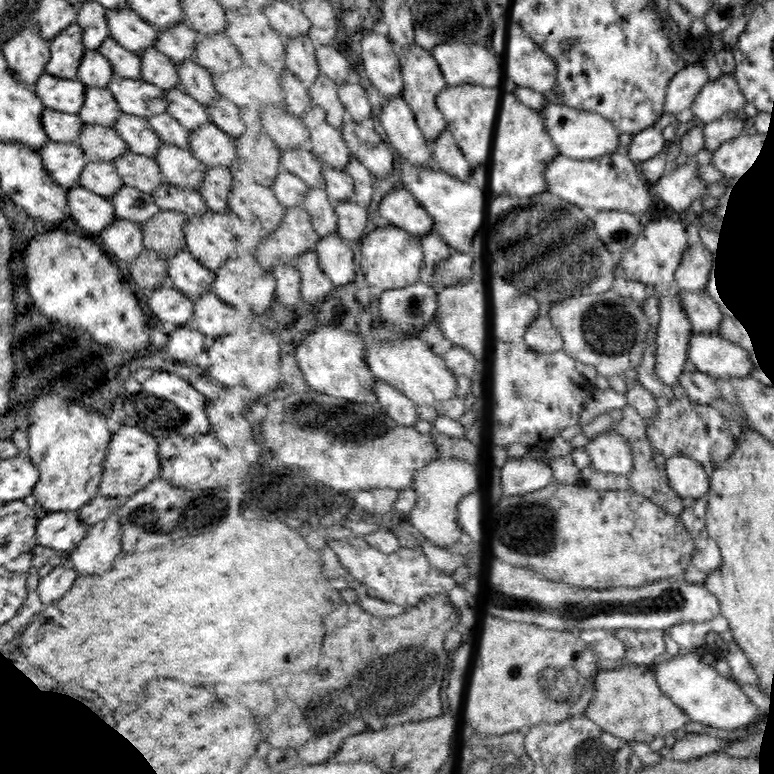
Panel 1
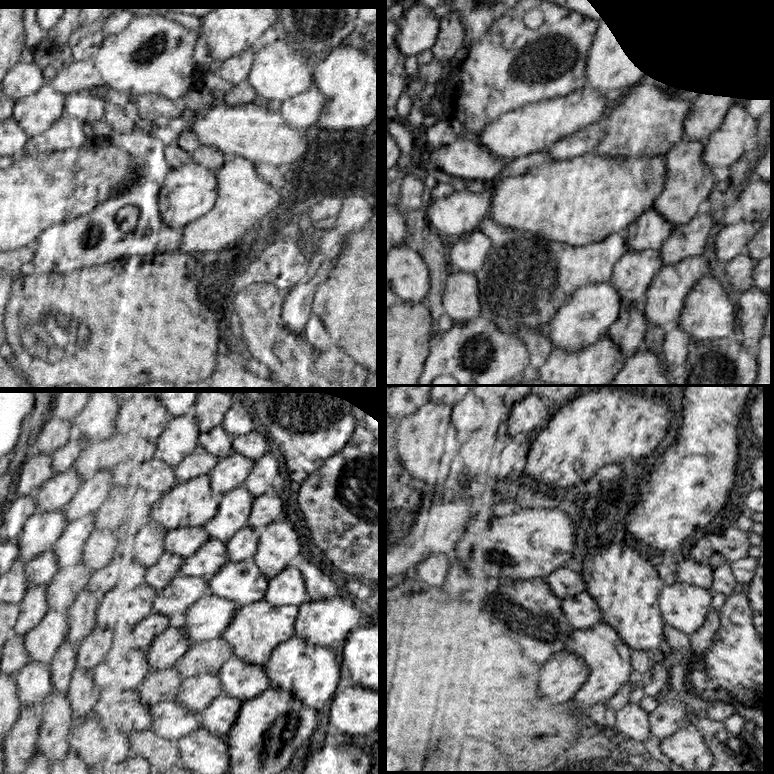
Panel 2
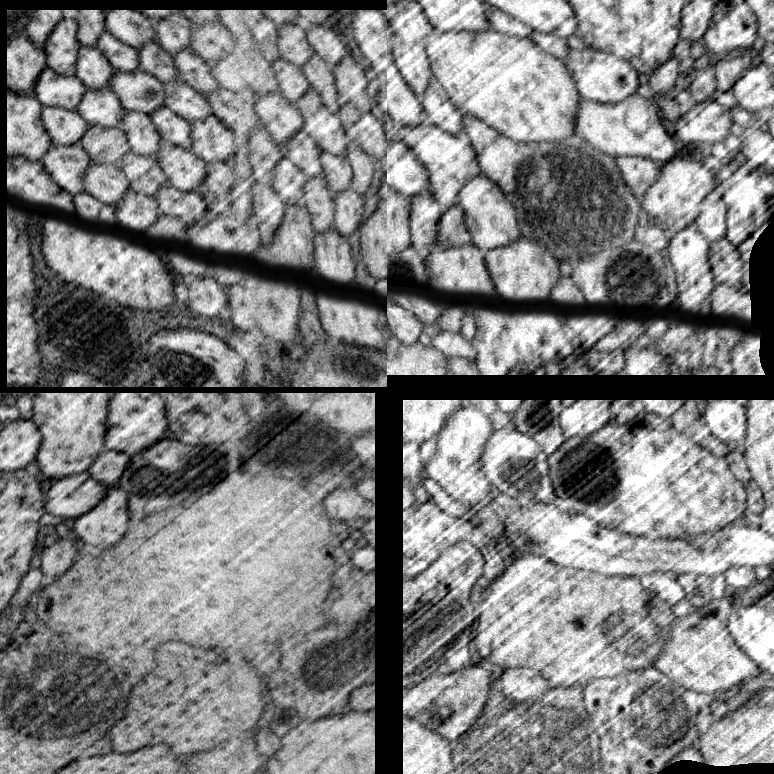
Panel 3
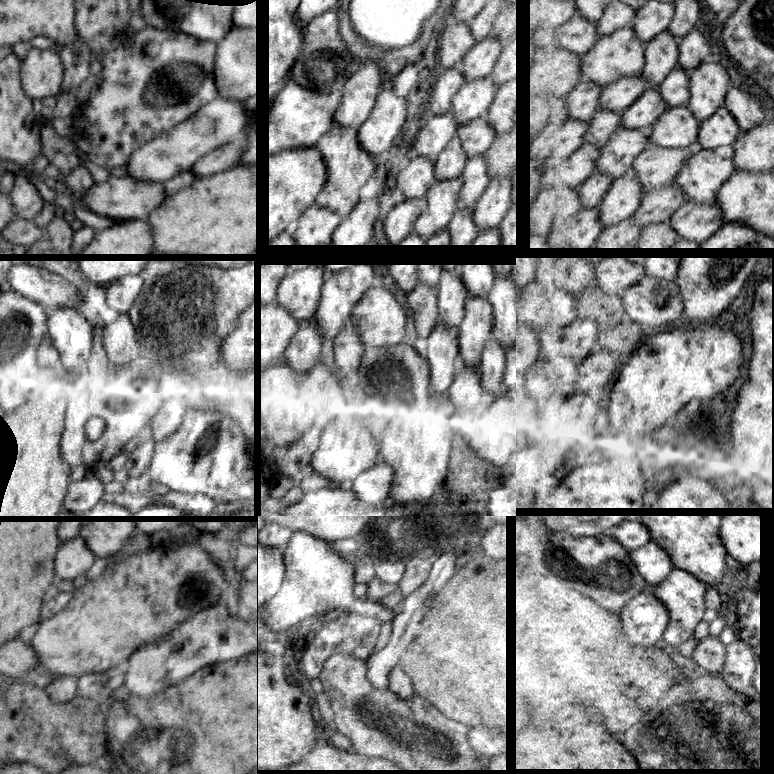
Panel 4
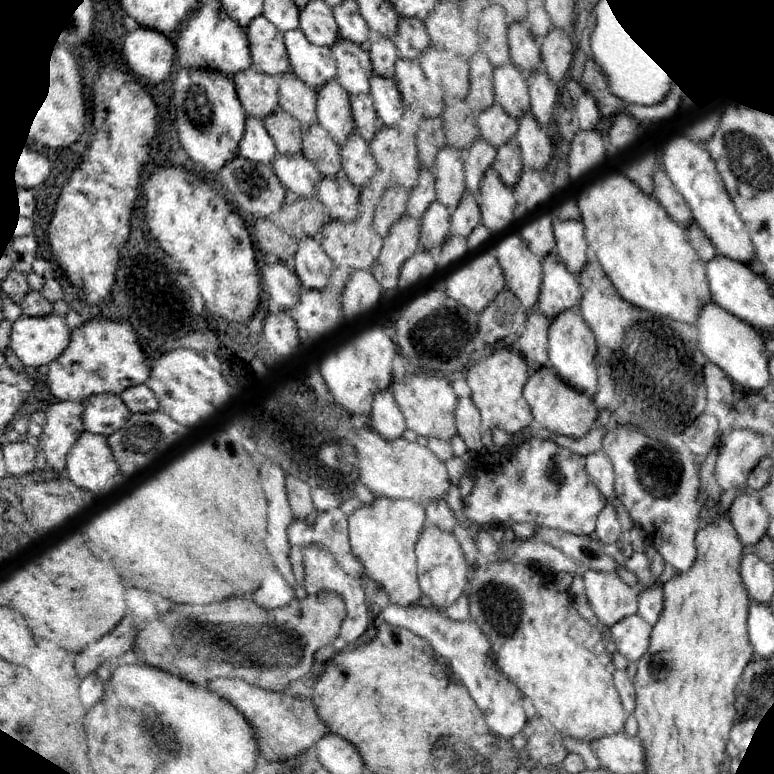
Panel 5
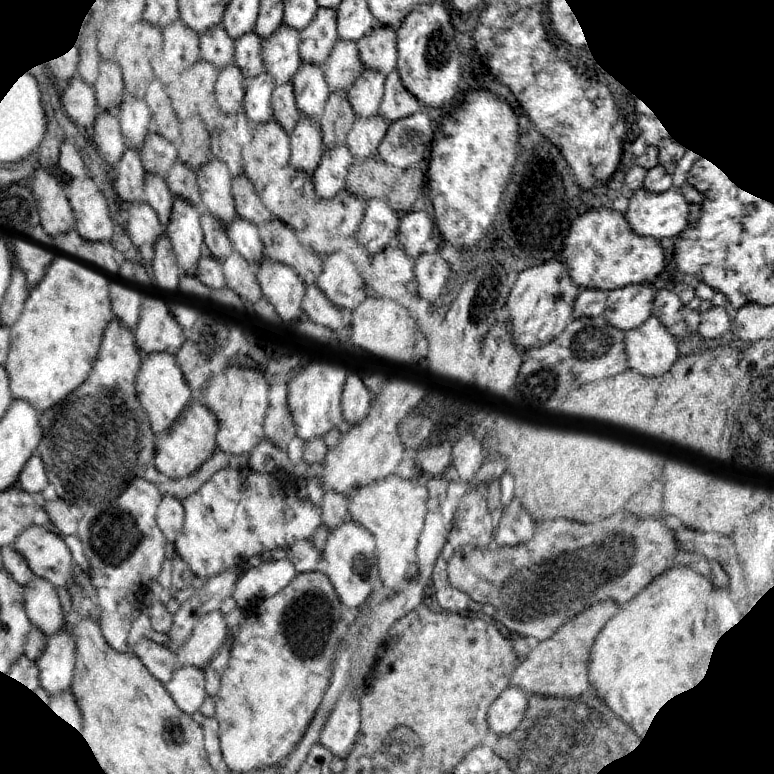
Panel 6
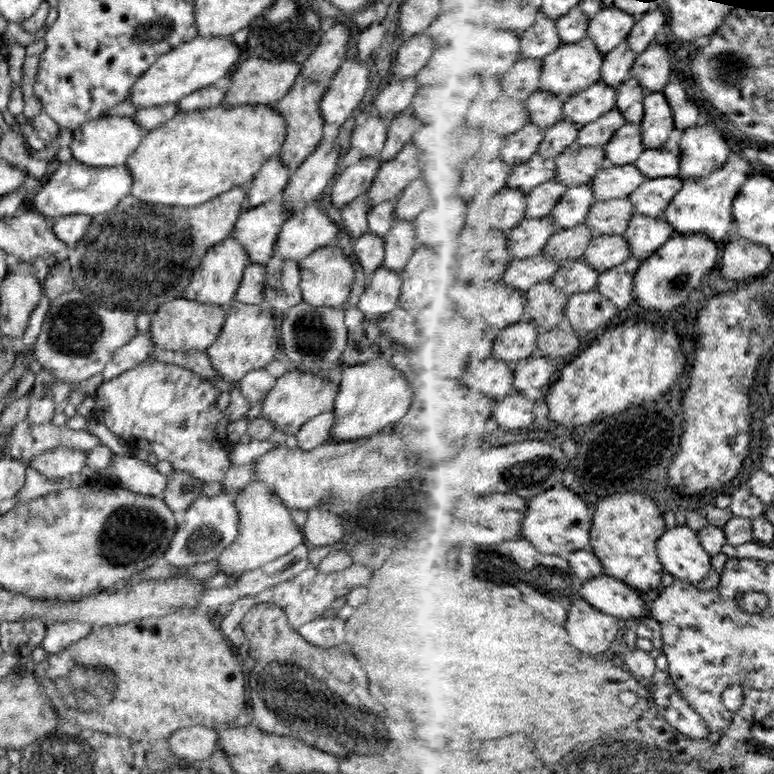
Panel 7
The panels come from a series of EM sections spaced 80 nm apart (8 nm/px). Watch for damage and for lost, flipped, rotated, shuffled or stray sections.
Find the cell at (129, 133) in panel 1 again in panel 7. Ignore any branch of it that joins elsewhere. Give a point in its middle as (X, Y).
(573, 207)

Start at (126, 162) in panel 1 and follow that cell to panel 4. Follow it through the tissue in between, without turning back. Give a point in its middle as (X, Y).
(620, 239)

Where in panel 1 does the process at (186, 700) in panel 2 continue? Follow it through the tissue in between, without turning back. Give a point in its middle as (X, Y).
(101, 178)

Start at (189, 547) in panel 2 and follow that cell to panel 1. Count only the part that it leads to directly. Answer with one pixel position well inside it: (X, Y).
(132, 34)

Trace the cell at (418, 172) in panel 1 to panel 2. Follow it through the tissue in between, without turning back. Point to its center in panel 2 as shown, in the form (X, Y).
(630, 275)

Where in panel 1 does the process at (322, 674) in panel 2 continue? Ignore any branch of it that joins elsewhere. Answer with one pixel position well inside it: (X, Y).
(12, 113)

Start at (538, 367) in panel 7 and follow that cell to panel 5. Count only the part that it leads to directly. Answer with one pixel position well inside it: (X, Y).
(283, 287)

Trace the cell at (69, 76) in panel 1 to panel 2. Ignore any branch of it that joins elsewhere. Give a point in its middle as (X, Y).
(278, 544)

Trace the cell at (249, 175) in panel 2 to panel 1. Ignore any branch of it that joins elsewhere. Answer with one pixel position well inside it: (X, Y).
(447, 481)

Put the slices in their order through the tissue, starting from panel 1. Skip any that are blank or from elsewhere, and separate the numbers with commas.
1, 3, 7, 6, 5, 4, 2

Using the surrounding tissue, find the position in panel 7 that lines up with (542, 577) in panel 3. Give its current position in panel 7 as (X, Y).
(185, 637)

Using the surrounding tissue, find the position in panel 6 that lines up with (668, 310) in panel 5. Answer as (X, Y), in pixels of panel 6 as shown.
(51, 403)

